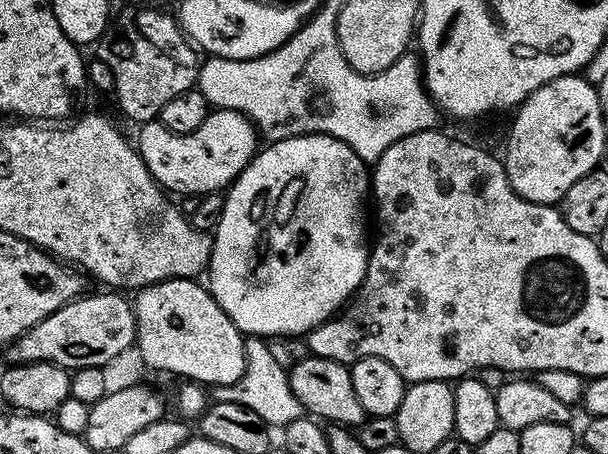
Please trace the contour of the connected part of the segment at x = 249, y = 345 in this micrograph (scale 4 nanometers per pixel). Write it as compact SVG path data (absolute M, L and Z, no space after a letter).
M249 337L244 340L244 369L242 375L228 385L216 385L211 388L210 397L216 402L232 402L246 406L267 422L269 426L285 427L300 417L306 410L302 402L290 387L287 370L281 367L269 345L261 337Z

